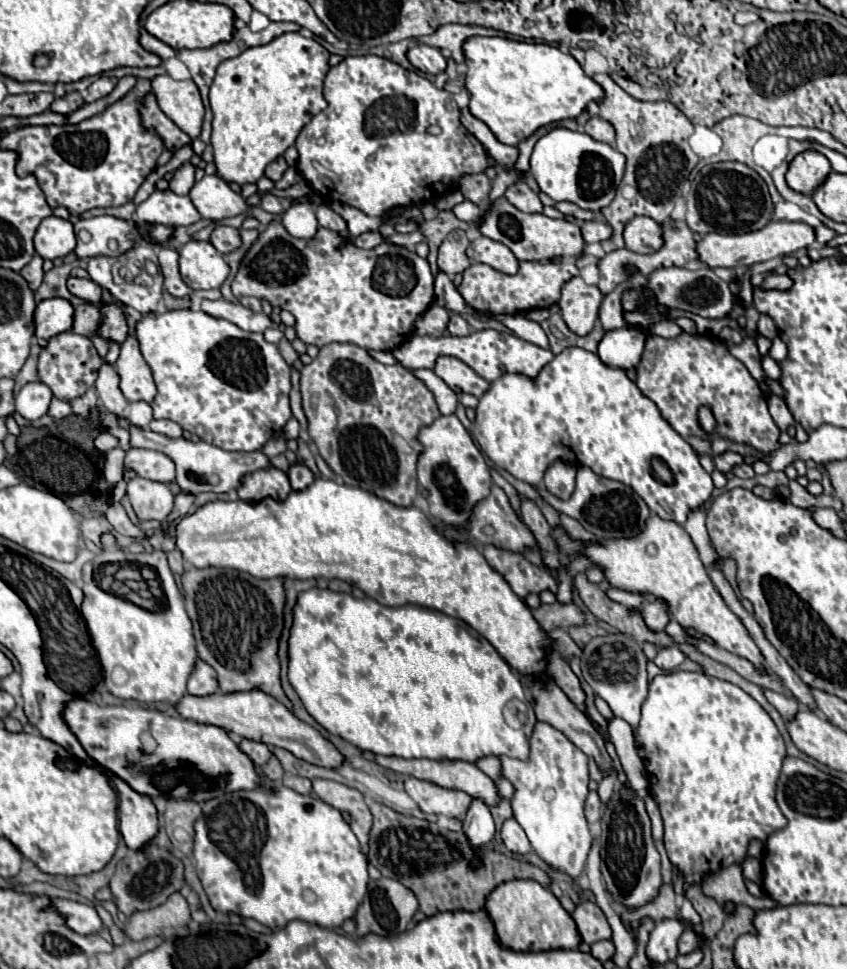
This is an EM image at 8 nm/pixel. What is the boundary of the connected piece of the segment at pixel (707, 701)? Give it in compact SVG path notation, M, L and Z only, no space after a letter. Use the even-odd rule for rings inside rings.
M668 672L668 674L656 676L648 686L648 696L646 696L646 702L642 704L642 720L638 724L636 744L640 744L648 756L646 772L648 772L648 780L650 780L650 796L656 800L656 804L662 812L664 846L666 846L670 862L674 866L678 866L678 870L686 878L684 888L688 888L694 882L702 882L702 878L706 874L718 872L720 868L726 868L732 864L740 864L742 858L746 856L750 840L766 840L772 832L782 830L786 826L786 818L774 800L776 780L778 780L778 774L782 768L782 760L786 758L784 740L782 740L776 724L772 722L772 718L766 714L766 710L754 698L750 698L744 690L740 690L738 686L724 682L724 680L718 680L718 678L712 678L712 676L706 676L702 672Z

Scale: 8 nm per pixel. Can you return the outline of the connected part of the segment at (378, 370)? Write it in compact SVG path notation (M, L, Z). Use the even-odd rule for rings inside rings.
M332 342L320 348L316 360L304 366L300 374L300 394L308 418L308 434L326 464L344 480L344 484L372 492L394 506L410 508L420 492L416 478L418 454L422 454L418 430L422 430L422 426L430 426L430 422L440 416L430 390L404 366L384 366L370 358L364 348L354 344Z

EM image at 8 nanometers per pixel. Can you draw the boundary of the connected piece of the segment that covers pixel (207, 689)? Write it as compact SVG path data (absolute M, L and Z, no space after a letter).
M198 660L190 680L188 680L188 694L194 696L210 696L218 692L218 678L216 672L202 660Z

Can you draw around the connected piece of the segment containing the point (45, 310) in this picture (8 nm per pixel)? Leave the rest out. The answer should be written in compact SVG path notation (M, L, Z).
M64 298L42 300L34 312L34 334L38 338L38 344L46 346L46 342L52 336L70 330L72 314L74 314L74 308Z

